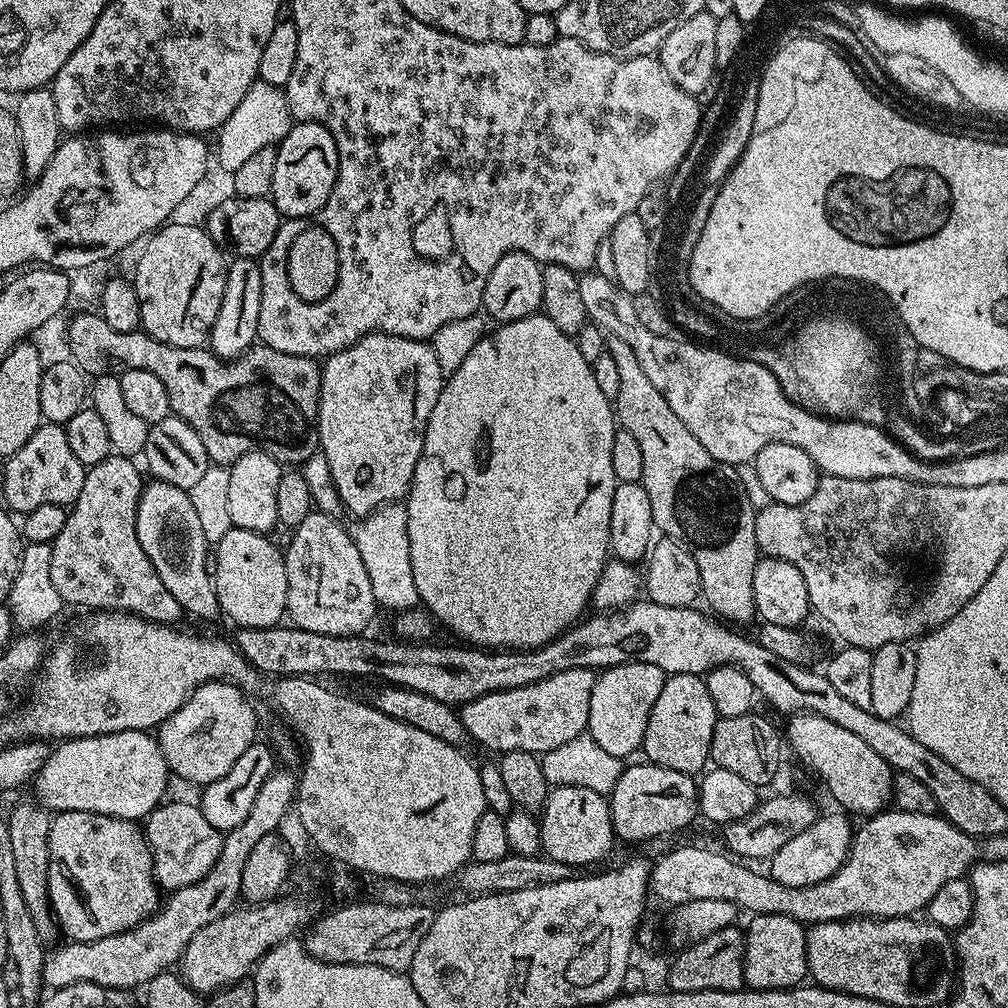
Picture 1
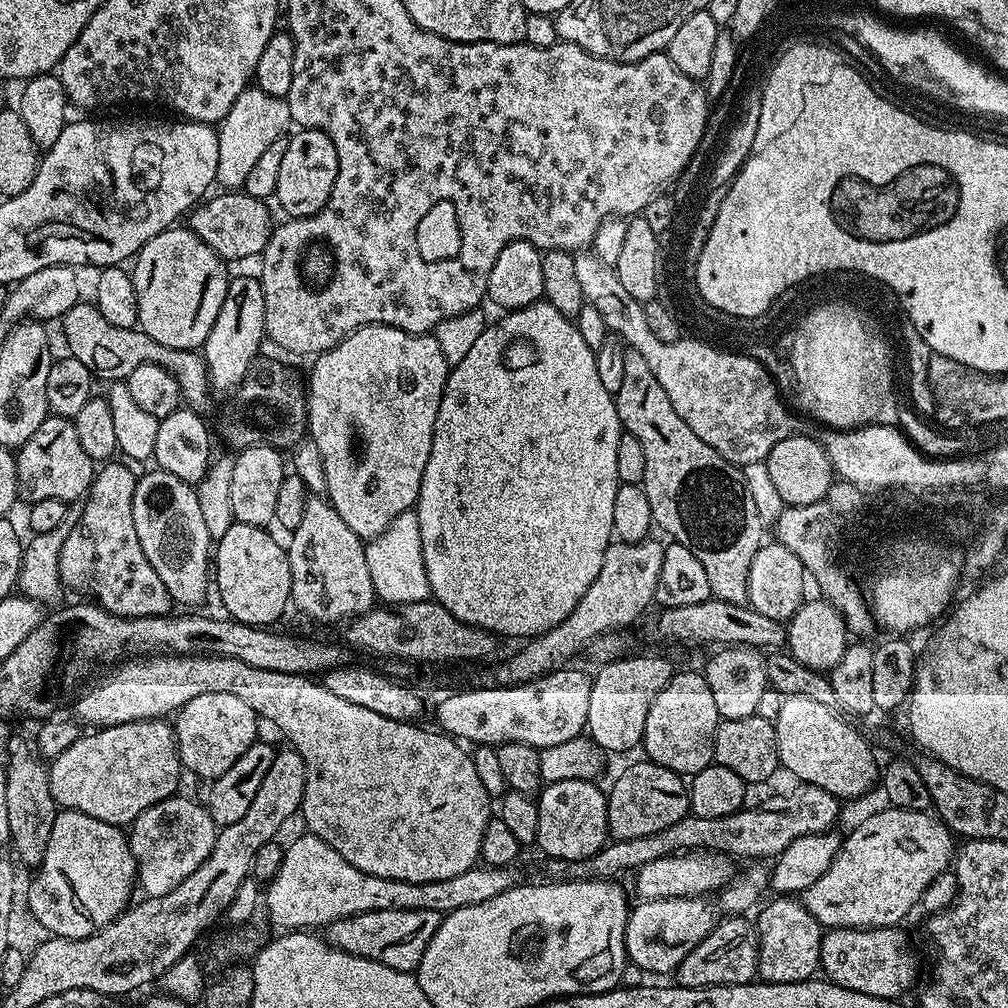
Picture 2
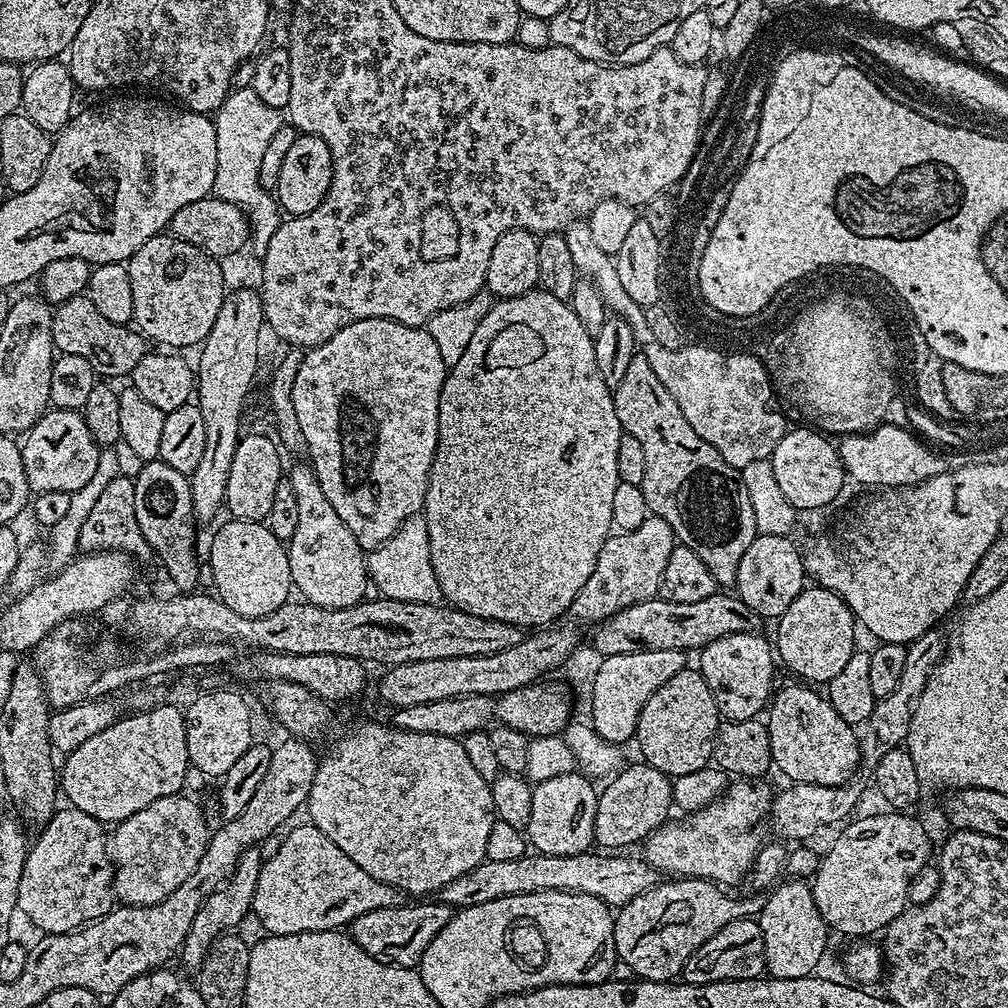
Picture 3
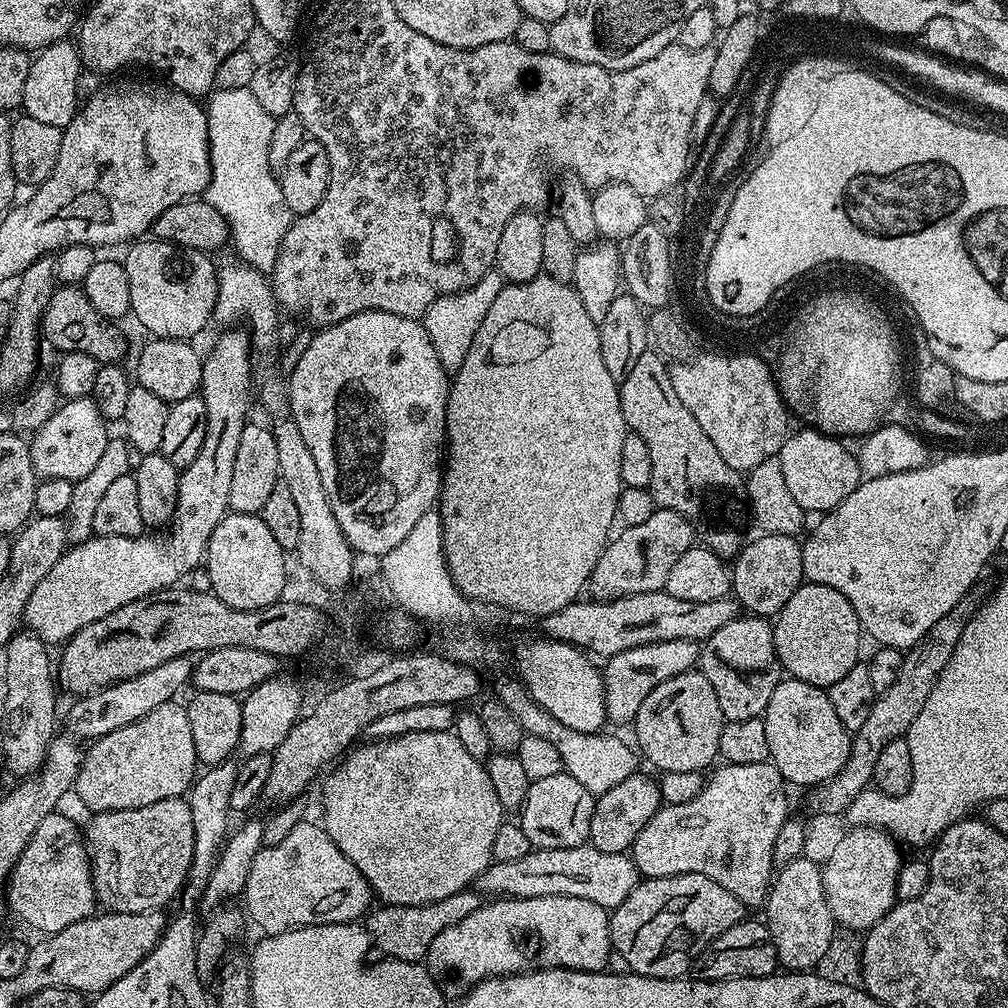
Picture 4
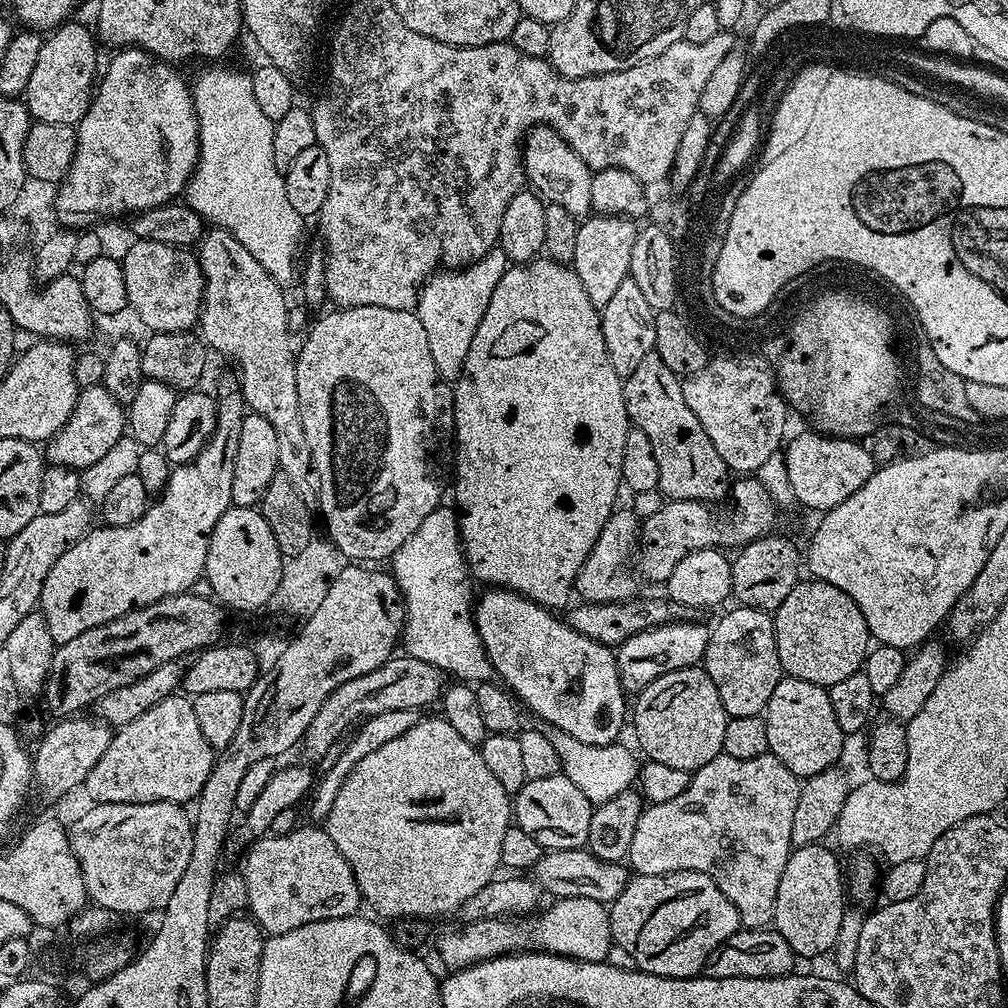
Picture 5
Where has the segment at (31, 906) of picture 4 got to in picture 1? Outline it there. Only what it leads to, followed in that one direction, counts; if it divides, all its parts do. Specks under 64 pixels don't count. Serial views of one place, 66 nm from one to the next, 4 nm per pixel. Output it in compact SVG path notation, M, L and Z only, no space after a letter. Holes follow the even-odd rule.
M69 810L61 812L53 819L50 826L50 874L48 875L48 901L52 904L52 914L61 933L65 932L69 941L81 944L94 942L98 938L106 938L110 934L122 934L143 920L154 915L162 903L162 892L156 883L156 875L152 869L152 851L148 848L148 841L144 839L143 827L135 820L123 820L106 814L94 814L83 810Z

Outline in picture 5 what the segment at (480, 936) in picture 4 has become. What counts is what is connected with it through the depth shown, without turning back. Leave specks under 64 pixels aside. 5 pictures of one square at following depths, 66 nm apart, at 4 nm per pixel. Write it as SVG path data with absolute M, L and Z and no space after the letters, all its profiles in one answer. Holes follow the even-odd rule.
M561 896L553 899L551 903L552 905L548 909L545 907L539 915L529 914L515 918L499 916L489 920L473 920L465 923L461 932L446 933L440 940L441 962L448 967L448 970L455 970L457 968L470 968L482 960L492 960L495 956L506 956L518 952L539 952L541 949L552 953L554 956L565 956L571 960L581 960L582 962L607 961L608 951L612 949L613 945L608 908L603 904L594 902L594 898Z

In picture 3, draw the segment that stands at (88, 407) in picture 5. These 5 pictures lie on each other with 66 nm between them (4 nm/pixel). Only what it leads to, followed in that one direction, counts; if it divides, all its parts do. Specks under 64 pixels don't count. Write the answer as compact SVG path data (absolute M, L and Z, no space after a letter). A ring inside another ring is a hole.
M53 407L45 412L42 418L38 418L36 425L26 433L22 440L20 453L22 454L22 466L26 466L29 489L33 493L46 490L62 490L72 493L74 490L82 490L82 486L90 482L90 477L94 475L94 470L98 467L101 451L101 445L97 444L90 434L84 417L79 411Z

